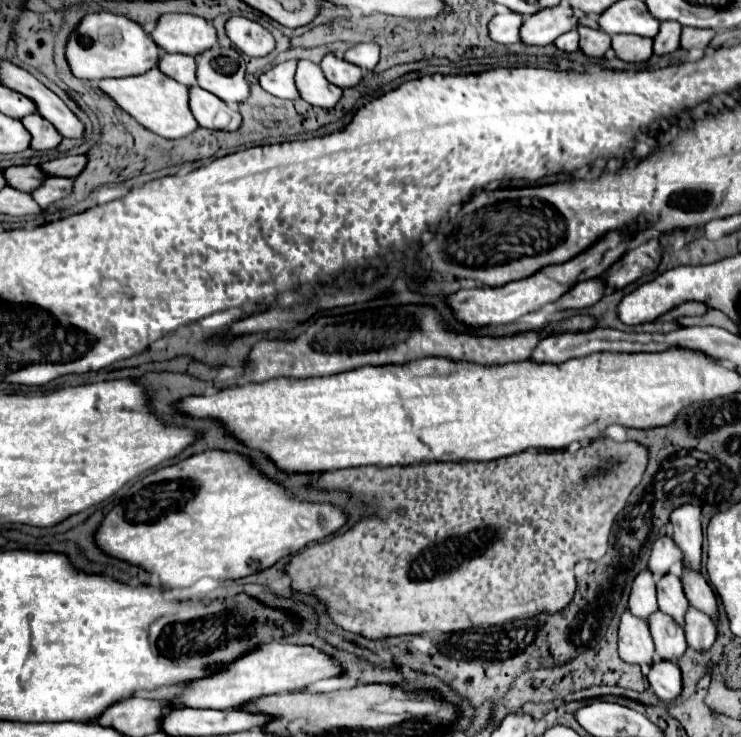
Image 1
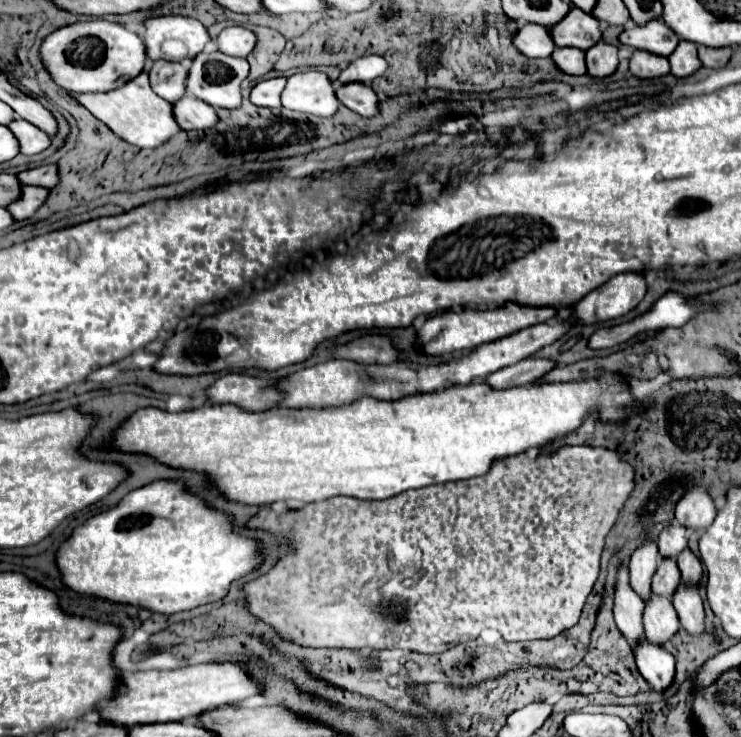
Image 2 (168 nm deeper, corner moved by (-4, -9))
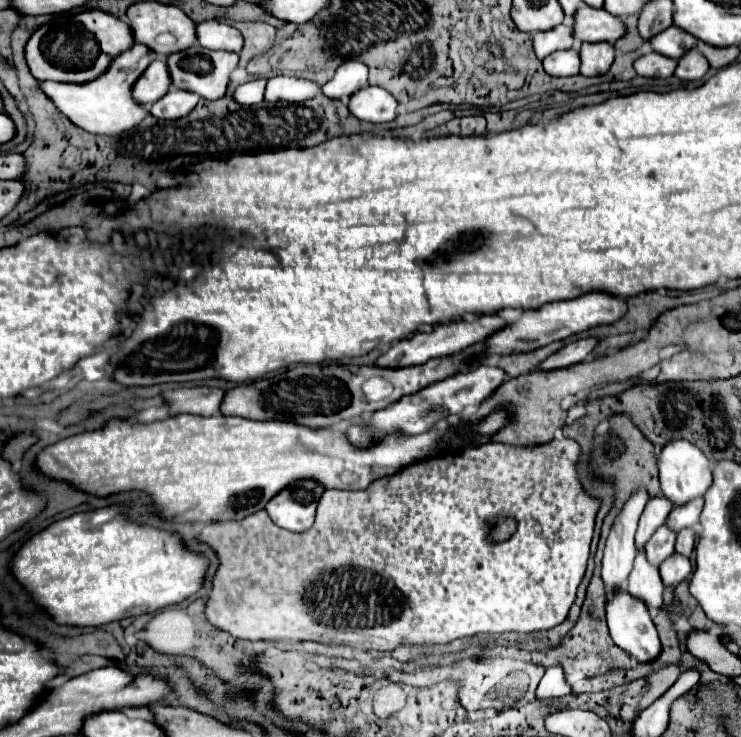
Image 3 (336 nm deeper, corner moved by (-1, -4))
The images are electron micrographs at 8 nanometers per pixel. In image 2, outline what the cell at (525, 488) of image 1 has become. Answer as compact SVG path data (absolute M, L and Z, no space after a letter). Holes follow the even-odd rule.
M582 445L582 447L562 447L554 453L544 453L544 455L518 455L518 457L508 457L508 459L502 459L502 461L496 461L490 469L488 475L482 475L482 477L472 477L472 479L466 479L466 481L450 481L450 483L440 483L440 485L430 485L430 487L422 487L422 489L410 489L410 491L404 491L396 497L390 497L390 499L382 499L382 501L366 501L366 499L356 499L356 497L330 497L330 499L324 499L324 501L316 501L316 503L306 503L304 507L300 509L294 509L294 507L286 507L282 513L278 511L272 511L272 509L262 509L248 525L250 527L262 527L262 529L270 529L272 533L276 535L284 535L284 537L292 537L294 539L294 545L296 545L296 551L294 555L286 555L282 557L282 561L272 569L268 571L266 575L258 577L256 581L252 583L246 583L244 585L244 593L246 593L246 601L248 601L248 607L250 607L250 613L254 613L256 617L260 617L262 621L266 621L268 625L272 625L284 639L290 639L290 641L296 641L300 645L306 645L306 647L338 647L338 649L412 649L412 651L418 651L418 653L444 653L446 649L450 649L452 645L458 645L458 643L464 643L468 639L476 639L480 635L482 629L496 629L506 641L526 641L526 639L550 639L550 637L556 637L558 633L570 629L572 625L576 625L578 617L580 617L580 611L584 607L584 601L588 597L588 593L592 591L598 575L600 575L600 557L602 557L602 551L604 551L604 543L606 543L606 535L610 533L610 529L614 527L618 515L620 515L620 509L624 507L624 503L628 501L628 497L632 495L632 487L634 487L634 469L632 465L628 465L628 461L620 459L620 455L616 451L610 451L610 449L602 449L602 447L588 447L588 445ZM396 543L414 543L414 547L420 551L420 563L416 565L410 565L410 567L402 567L400 571L398 569L390 569L390 553L392 553L392 545Z

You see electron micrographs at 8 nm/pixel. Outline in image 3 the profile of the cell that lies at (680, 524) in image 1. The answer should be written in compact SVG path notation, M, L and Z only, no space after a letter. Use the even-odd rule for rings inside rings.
M671 440L669 444L665 444L665 448L661 448L657 456L657 468L663 494L671 498L675 504L685 504L697 496L705 496L713 480L709 458L689 440Z

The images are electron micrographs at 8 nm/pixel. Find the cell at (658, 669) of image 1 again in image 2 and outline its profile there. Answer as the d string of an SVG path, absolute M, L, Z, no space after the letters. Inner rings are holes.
M642 641L634 649L634 655L636 655L636 665L642 677L648 681L648 685L652 685L656 693L664 693L672 685L676 675L674 657L666 649L652 645L648 641Z

